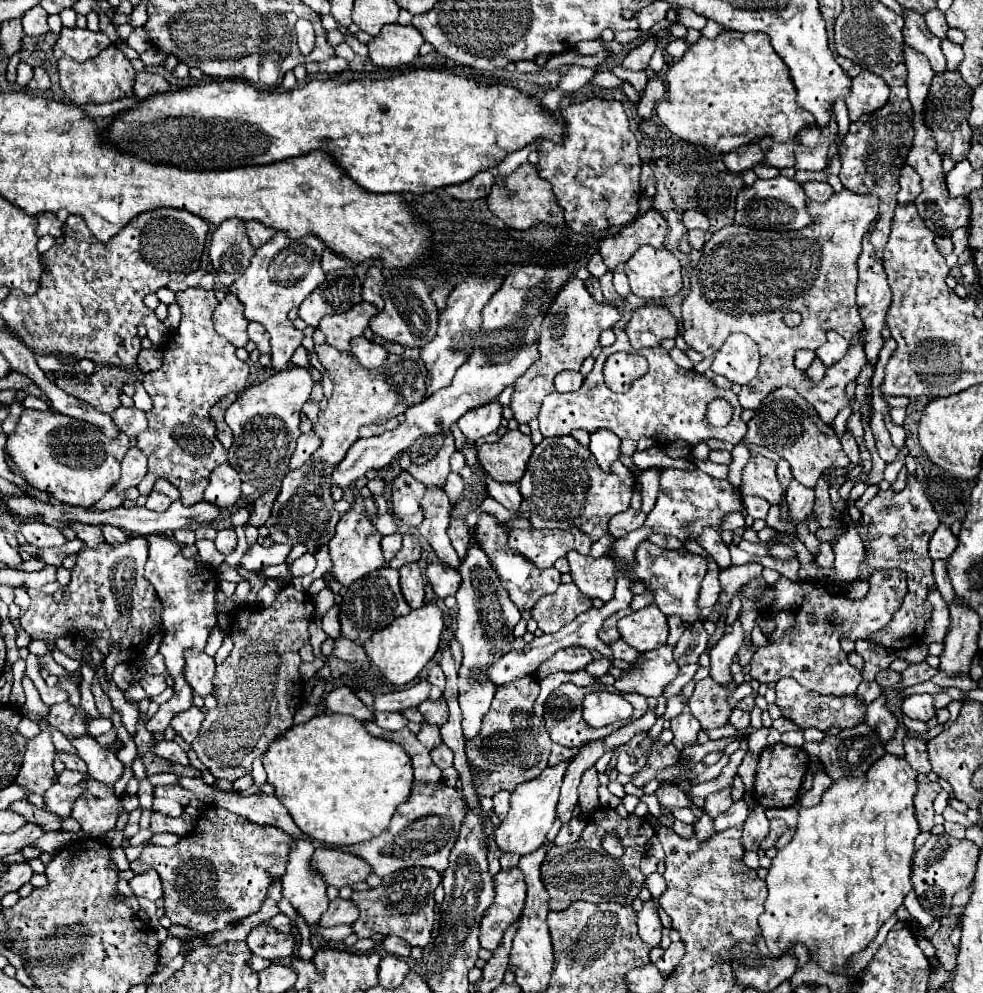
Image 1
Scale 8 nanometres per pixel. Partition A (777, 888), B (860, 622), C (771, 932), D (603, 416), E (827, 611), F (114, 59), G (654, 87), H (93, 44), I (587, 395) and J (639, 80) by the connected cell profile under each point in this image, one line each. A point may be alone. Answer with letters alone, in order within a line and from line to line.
A C
B E
D I
F
G
H
J

